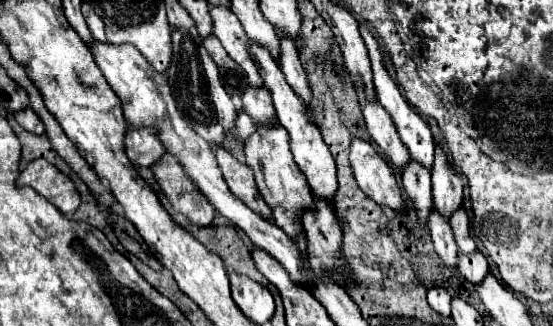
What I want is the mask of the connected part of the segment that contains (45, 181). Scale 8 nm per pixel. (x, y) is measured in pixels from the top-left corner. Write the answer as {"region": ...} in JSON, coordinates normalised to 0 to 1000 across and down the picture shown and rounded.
{"region":[[[80,485],[47,503],[47,515],[33,534],[29,564],[61,577],[87,620],[94,620],[116,663],[130,663],[145,626],[145,595],[137,589],[130,552]]]}

